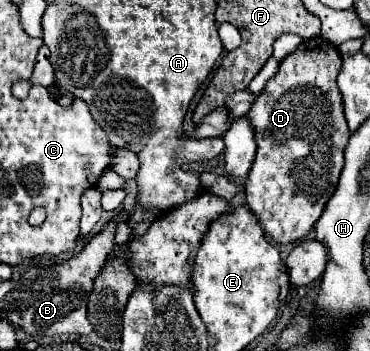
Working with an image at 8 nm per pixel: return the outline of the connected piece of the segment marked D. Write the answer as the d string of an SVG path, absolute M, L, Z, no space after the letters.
M322 37L302 41L302 45L280 63L280 73L274 81L268 81L264 93L256 99L254 107L248 113L258 143L254 165L244 183L244 187L248 187L248 207L258 217L262 229L268 231L276 243L288 245L302 239L314 227L314 223L322 215L326 201L336 191L338 177L344 167L344 147L350 139L342 95L336 85L340 67L342 57L330 41L324 41Z

